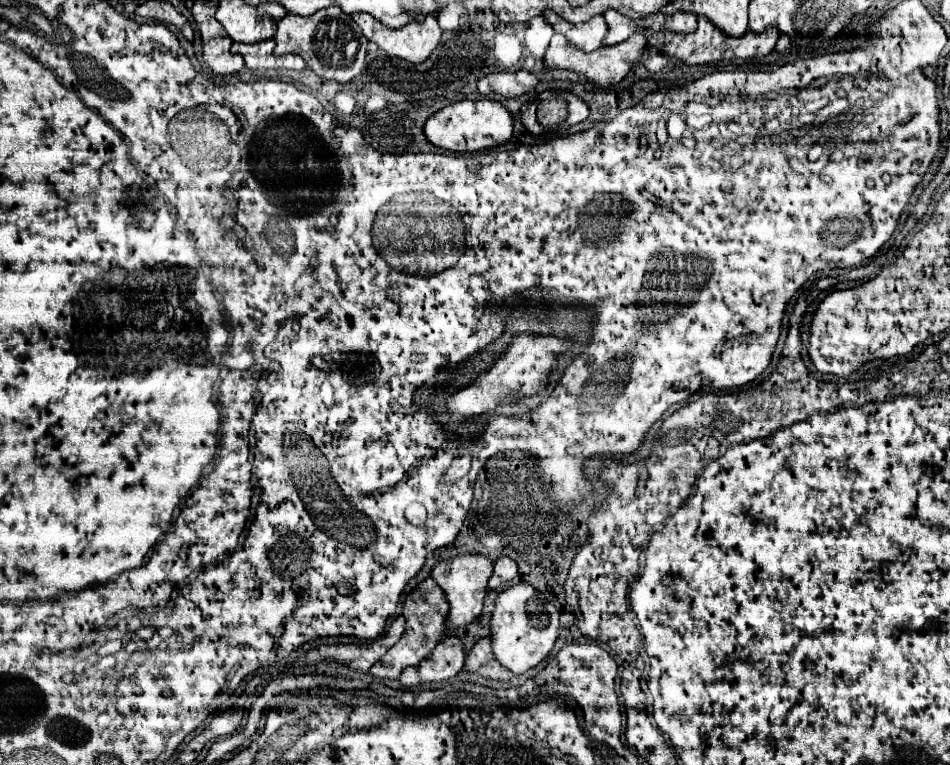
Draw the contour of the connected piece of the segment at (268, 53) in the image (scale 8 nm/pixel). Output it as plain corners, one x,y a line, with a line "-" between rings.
262,40
260,44
238,44
234,42
230,48
234,54
240,54
248,68
252,70
266,70
276,68
276,56
274,52
274,40

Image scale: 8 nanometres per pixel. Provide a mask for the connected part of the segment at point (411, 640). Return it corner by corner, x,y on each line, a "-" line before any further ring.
432,578
424,580
414,592
408,594
408,598
404,602
402,616
406,618
406,624
404,624
402,638
370,668
370,674
374,678
396,680
404,668
416,666
420,660
424,660
424,656
428,656
428,652
432,652
432,648
442,640
442,636
446,632
446,628
444,628
446,614
448,614
448,602
444,598
444,592
438,588
438,584

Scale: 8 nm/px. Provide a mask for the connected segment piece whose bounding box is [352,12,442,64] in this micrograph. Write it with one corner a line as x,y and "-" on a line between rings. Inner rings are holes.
356,12
352,14
352,18
362,28
364,36
370,42
376,42
380,50
414,64
430,56
430,52
438,46
442,34
434,16
426,16
422,22
412,22
406,24
404,28
394,28
394,30
382,26
374,16
364,12

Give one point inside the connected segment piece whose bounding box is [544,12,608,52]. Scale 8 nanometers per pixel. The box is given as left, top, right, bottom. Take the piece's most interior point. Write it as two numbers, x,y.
588,36

